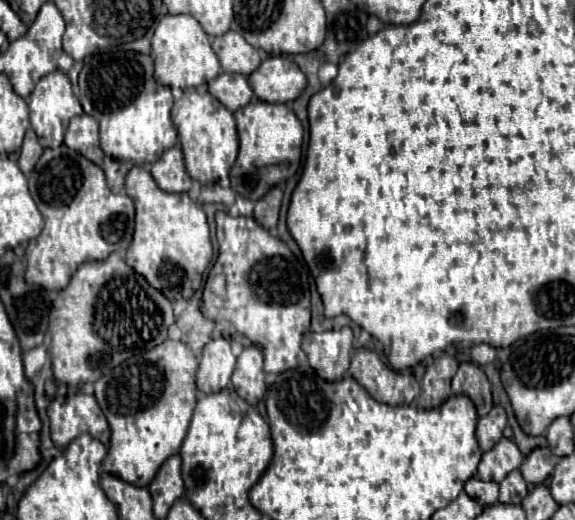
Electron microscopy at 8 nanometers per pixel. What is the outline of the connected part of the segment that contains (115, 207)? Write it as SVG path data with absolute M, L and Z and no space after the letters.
M61 146L57 150L47 148L39 162L35 164L35 170L29 174L29 192L37 204L37 208L43 214L45 226L39 238L31 240L25 258L27 258L27 272L25 278L31 284L39 284L47 290L63 290L69 284L71 274L89 260L105 260L113 250L125 250L131 244L133 238L133 218L135 208L133 200L127 194L113 194L105 182L103 170L93 164L91 160L83 158L81 154L69 150L67 146Z

